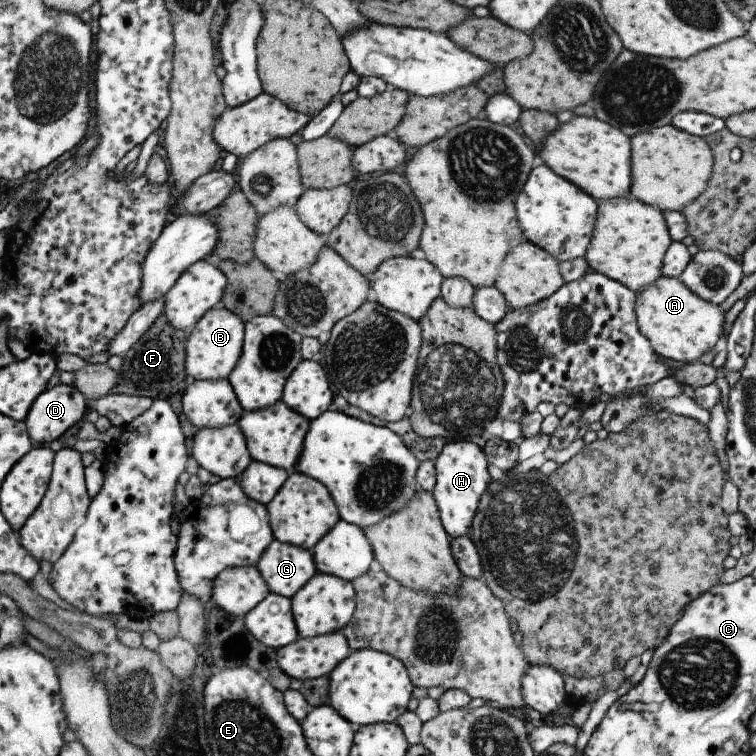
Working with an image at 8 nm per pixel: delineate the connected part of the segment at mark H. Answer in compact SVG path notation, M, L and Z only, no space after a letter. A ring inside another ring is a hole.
M446 441L434 460L435 482L430 490L434 498L439 520L449 536L467 535L476 504L491 479L487 473L485 455L470 441Z

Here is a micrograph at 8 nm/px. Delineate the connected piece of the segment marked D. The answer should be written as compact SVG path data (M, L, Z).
M58 383L52 388L47 388L34 398L23 420L28 437L40 445L53 442L68 428L77 426L77 420L81 420L86 408L85 397L73 385Z

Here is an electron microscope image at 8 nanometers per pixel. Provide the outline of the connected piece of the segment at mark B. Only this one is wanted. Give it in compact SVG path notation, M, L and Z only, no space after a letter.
M215 306L206 310L204 316L187 332L184 342L184 370L185 374L194 380L225 379L238 359L244 323L231 311L223 306Z

